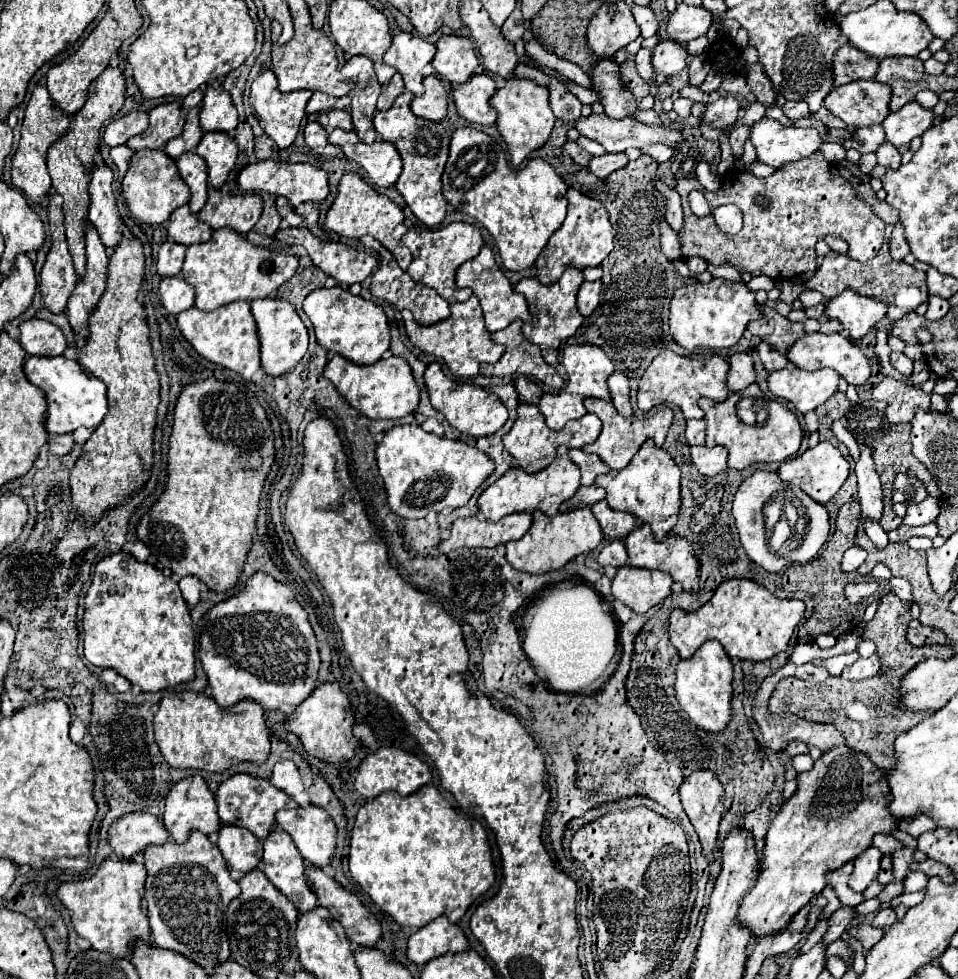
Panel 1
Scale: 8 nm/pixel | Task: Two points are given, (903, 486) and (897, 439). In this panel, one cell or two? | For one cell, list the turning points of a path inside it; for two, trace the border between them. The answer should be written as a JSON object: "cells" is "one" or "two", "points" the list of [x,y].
{"cells":"two","points":[[890,495],[892,493],[892,486],[894,483],[895,475],[899,473],[911,474],[913,477],[919,478],[926,485]]}

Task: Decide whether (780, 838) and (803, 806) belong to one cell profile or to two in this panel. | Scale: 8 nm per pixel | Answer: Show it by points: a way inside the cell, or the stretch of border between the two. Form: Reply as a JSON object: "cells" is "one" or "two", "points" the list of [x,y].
{"cells":"one","points":[[791,830]]}

